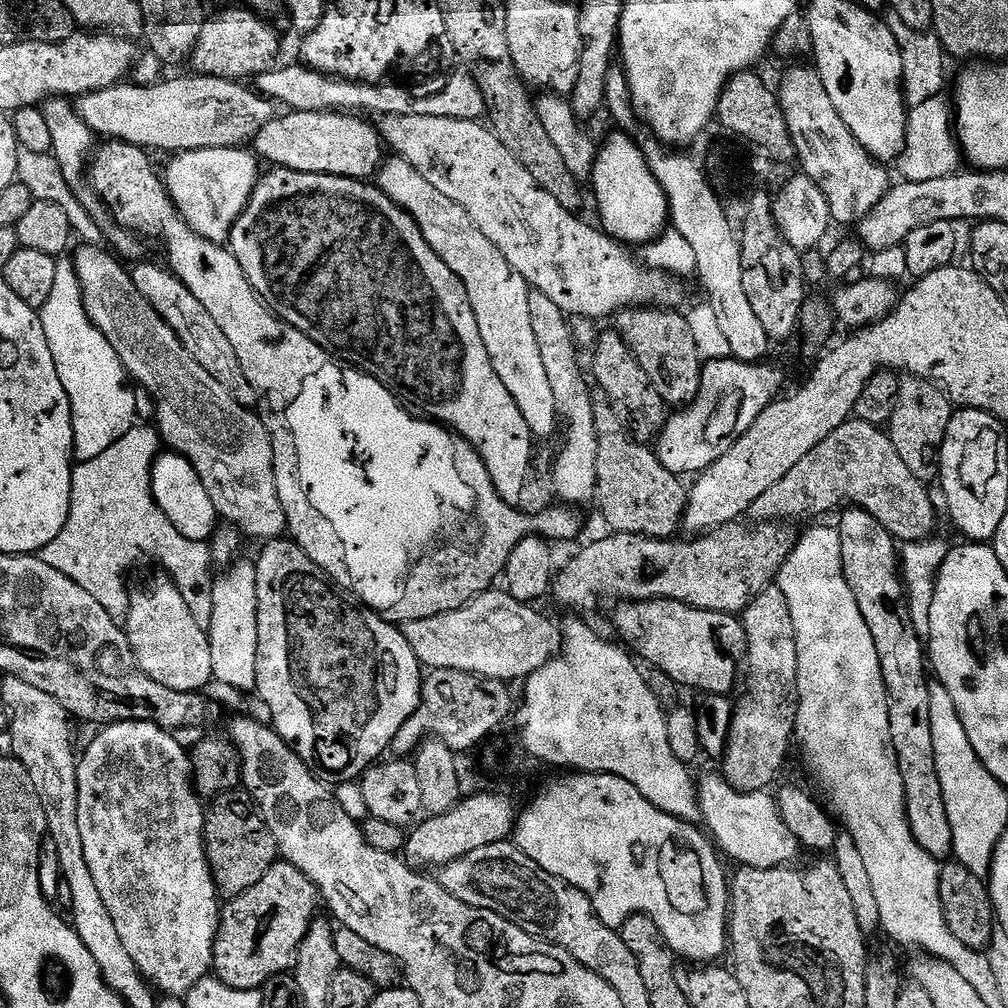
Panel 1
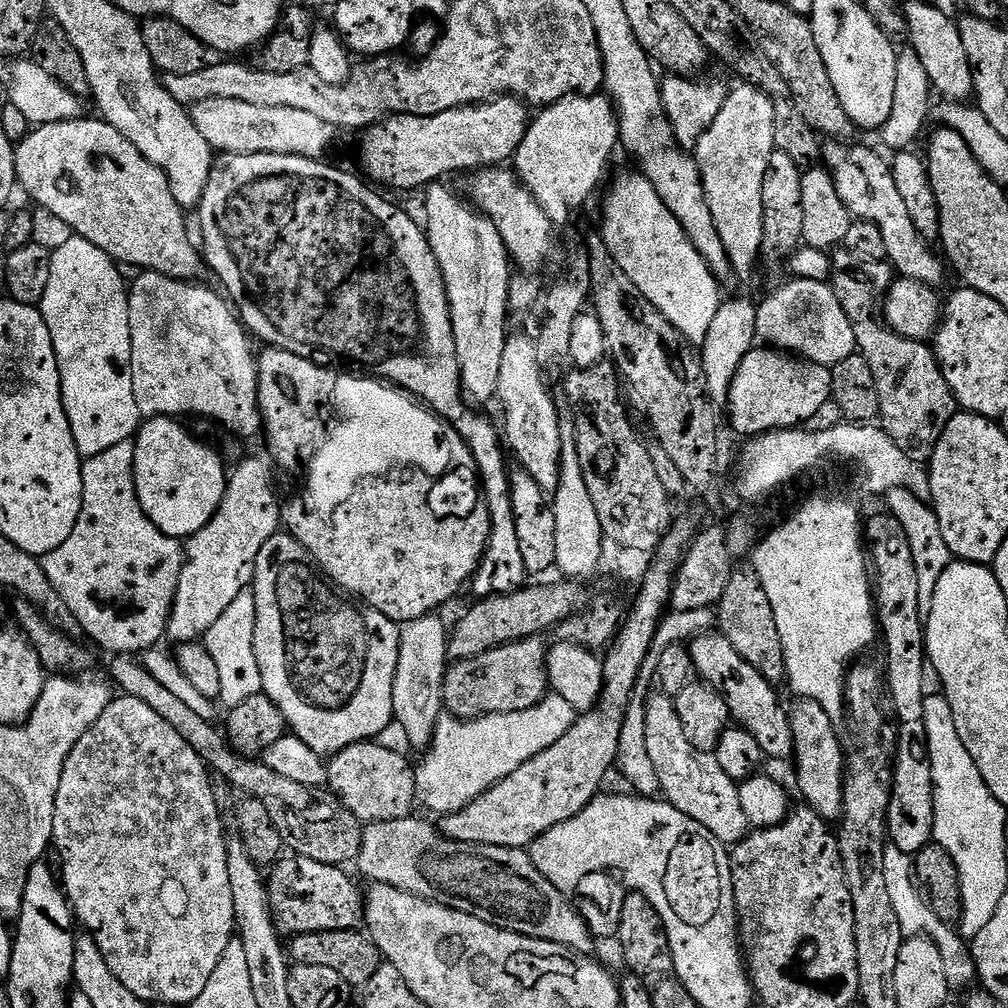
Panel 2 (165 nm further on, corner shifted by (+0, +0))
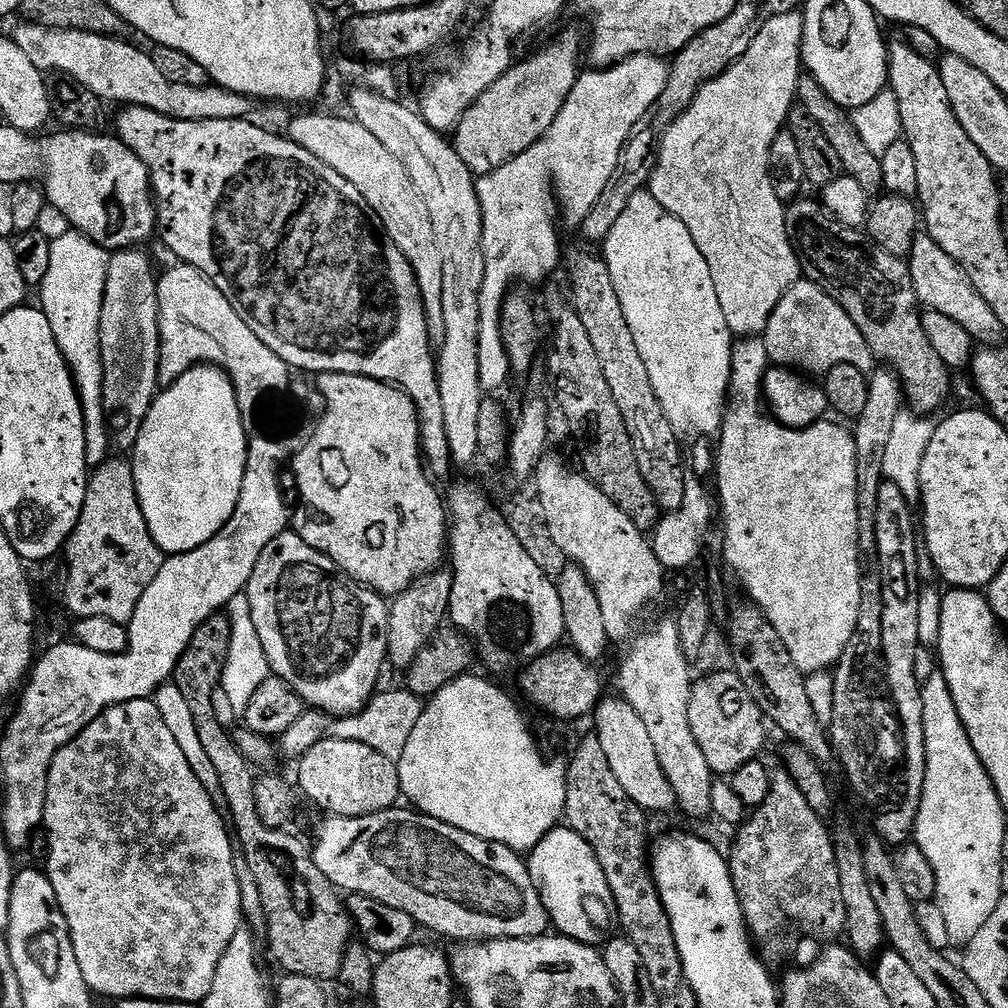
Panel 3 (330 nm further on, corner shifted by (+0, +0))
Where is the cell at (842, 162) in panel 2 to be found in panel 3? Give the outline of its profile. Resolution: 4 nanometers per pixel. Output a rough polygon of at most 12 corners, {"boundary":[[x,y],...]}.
{"boundary":[[917,235],[906,263],[916,299],[973,341],[1006,334],[958,262]]}

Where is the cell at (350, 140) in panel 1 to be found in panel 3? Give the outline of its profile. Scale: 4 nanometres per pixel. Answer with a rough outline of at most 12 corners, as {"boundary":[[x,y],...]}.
{"boundary":[[564,32],[487,88],[454,129],[477,177],[554,126],[582,71]]}

